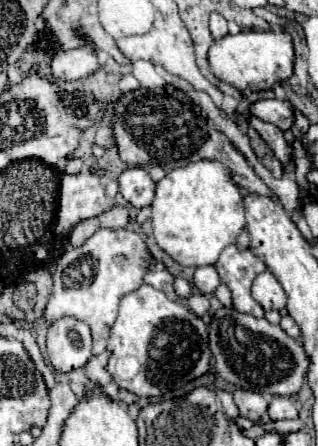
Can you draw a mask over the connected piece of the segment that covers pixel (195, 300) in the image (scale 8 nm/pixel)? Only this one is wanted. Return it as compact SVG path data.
M194 291L194 293L188 297L188 307L190 307L198 317L202 317L202 315L208 313L208 309L210 309L210 301L208 301L206 295Z

